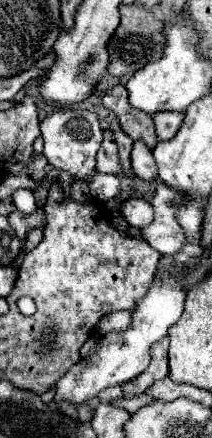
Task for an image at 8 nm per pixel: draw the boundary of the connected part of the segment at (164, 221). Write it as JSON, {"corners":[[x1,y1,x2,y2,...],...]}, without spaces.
{"corners":[[158,183,156,195,150,203,154,209,154,221,148,227,140,227,140,235,152,249,160,251,160,255,174,255,184,243,182,229,174,223,174,211,182,207,182,195,170,191,164,183]]}

